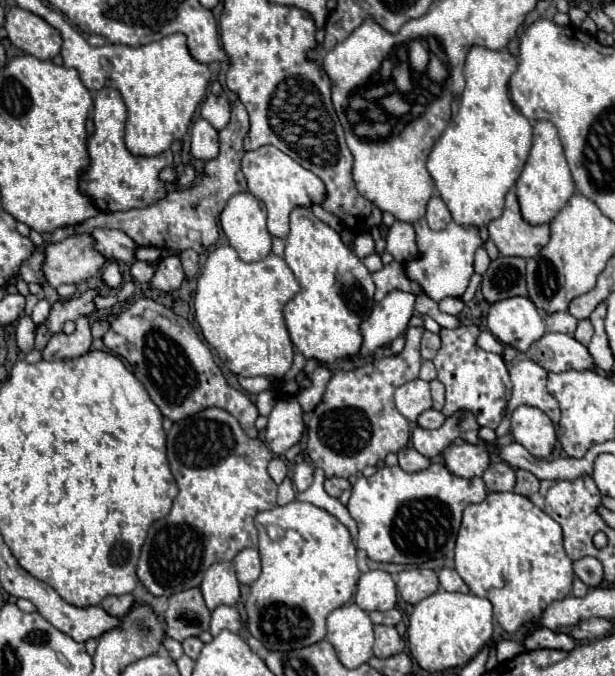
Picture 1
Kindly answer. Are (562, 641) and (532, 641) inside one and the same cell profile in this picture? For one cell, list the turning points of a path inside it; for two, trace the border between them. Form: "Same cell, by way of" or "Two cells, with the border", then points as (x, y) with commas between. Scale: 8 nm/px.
Same cell, by way of (547, 643)

